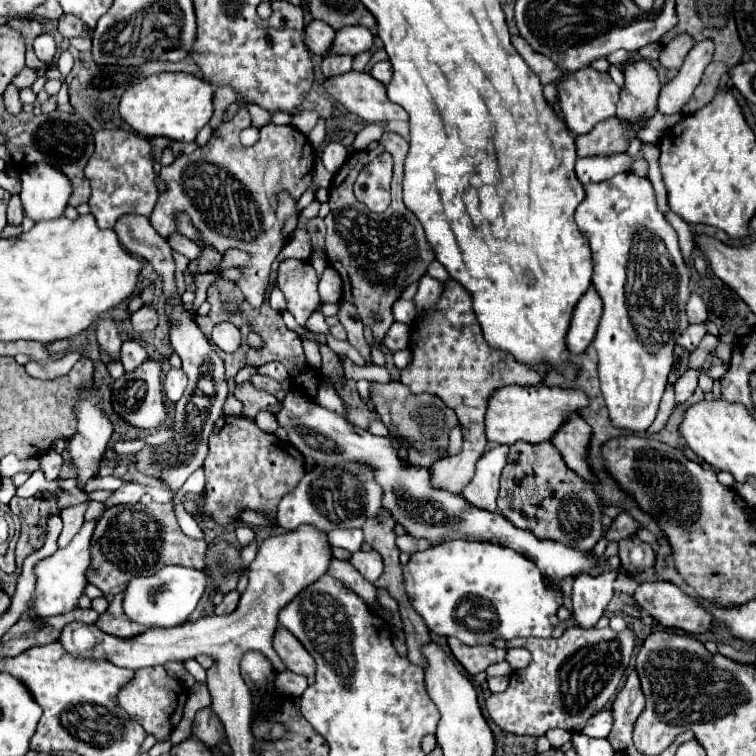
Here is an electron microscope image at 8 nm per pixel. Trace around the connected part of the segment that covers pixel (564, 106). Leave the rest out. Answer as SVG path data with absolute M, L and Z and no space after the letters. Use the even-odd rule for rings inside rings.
M581 68L579 72L569 74L567 80L559 84L559 106L563 110L563 118L565 118L565 124L571 130L571 134L575 134L575 136L587 134L601 120L615 116L619 92L621 92L621 88L613 82L609 72L599 72L593 68ZM579 86L585 86L585 88L579 92Z

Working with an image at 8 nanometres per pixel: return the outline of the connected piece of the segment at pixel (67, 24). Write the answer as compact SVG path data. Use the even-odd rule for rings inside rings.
M63 14L59 20L57 20L57 30L63 38L75 38L75 36L81 36L81 38L91 38L91 28L85 26L79 18L71 16L71 14Z

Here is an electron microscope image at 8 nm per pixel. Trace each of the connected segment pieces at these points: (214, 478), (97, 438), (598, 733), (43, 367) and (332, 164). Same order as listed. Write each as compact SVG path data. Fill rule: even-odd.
M221 416L215 422L203 466L207 476L203 512L221 524L238 520L239 512L245 508L275 520L277 504L297 488L307 472L303 454L291 442L259 430L253 420L243 416Z
M91 388L89 396L77 402L77 410L79 424L69 442L69 448L77 466L77 486L83 488L85 482L97 474L97 464L103 458L107 440L113 434L113 426L99 408L99 396L95 388Z
M605 708L595 716L591 716L591 720L587 722L587 728L583 728L581 734L587 734L591 738L607 738L611 732L611 726L613 726L611 708Z
M67 352L65 356L51 358L51 360L43 362L43 364L39 364L39 362L27 362L25 364L25 372L29 376L35 376L35 378L57 378L57 376L67 374L79 358L81 358L79 352Z
M333 140L333 142L327 144L327 148L323 150L323 166L325 166L331 174L335 174L335 172L345 164L347 156L349 156L347 148L345 148L341 142L335 142L335 140Z

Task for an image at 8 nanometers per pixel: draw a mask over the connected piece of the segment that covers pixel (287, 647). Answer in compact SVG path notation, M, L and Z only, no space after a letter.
M283 626L277 628L273 648L291 672L301 674L305 678L315 676L315 670L317 670L315 660L311 658L311 654L303 648L303 644L287 628L283 628Z

